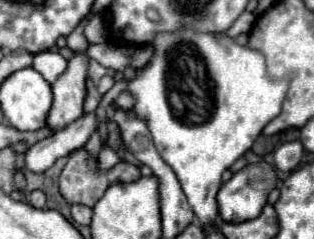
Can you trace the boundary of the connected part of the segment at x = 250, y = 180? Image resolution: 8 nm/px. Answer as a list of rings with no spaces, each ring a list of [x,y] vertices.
[[[261,161],[243,167],[217,193],[219,215],[227,223],[243,223],[255,219],[267,203],[269,191],[275,187],[275,169]]]

